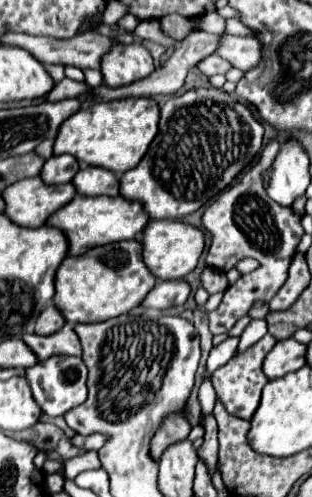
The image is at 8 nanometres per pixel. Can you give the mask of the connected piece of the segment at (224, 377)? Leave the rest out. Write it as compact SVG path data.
M265 334L257 344L253 344L251 348L247 348L241 354L235 354L225 366L221 366L221 368L217 368L213 372L211 380L213 380L213 388L215 388L217 400L227 408L229 414L233 414L237 418L251 420L251 416L255 414L255 408L259 408L261 390L269 382L267 376L263 376L263 360L271 352L271 348L275 346L275 342L277 342L275 338L271 338L269 334Z

